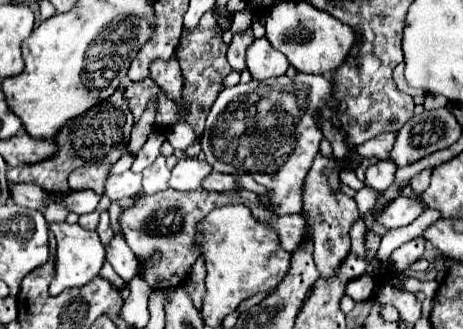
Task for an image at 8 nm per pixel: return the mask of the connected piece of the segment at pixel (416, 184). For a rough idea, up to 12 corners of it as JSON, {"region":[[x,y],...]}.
{"region":[[423,169],[411,179],[411,187],[421,195],[431,179],[431,169]]}

